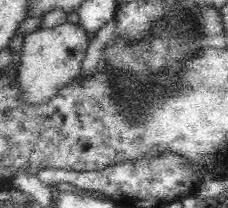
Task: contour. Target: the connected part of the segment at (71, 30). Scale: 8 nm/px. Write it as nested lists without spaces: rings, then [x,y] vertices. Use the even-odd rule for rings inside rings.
[[[66,23],[56,28],[37,30],[29,33],[23,41],[23,47],[17,55],[17,87],[21,101],[29,105],[41,105],[57,95],[71,79],[77,79],[81,71],[81,62],[87,53],[87,32],[81,25]]]

